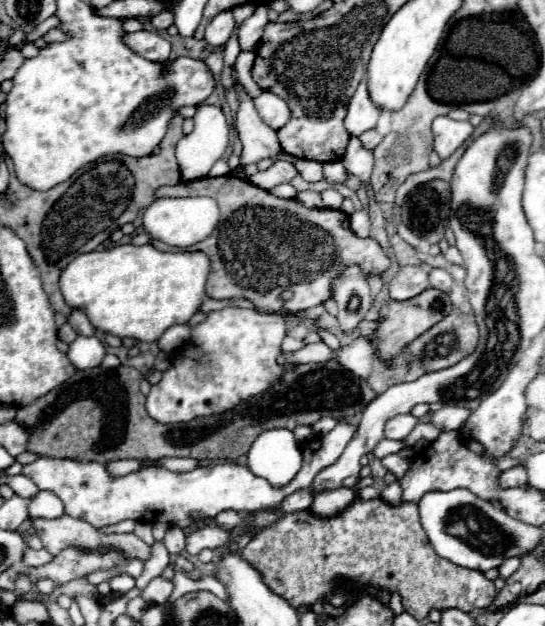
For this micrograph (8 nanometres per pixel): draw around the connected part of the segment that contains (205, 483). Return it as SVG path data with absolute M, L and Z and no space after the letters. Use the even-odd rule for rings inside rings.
M341 420L329 434L303 444L301 470L289 484L281 488L273 488L265 478L255 476L247 466L239 466L233 462L201 466L191 472L169 472L165 468L149 466L121 478L111 478L105 464L81 464L79 460L57 460L41 456L33 464L23 466L23 474L31 478L41 490L55 492L63 500L67 516L81 518L95 528L117 524L127 518L141 522L161 520L171 526L185 528L193 524L193 520L189 518L191 512L213 518L223 510L257 512L281 504L283 498L297 492L299 488L309 488L315 474L325 466L331 466L341 456L355 431L356 427L351 422Z

